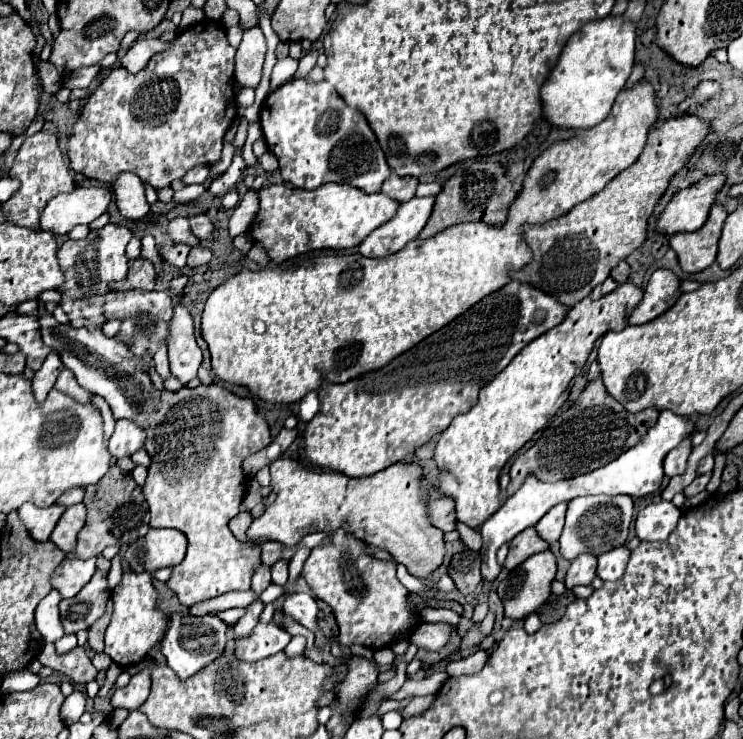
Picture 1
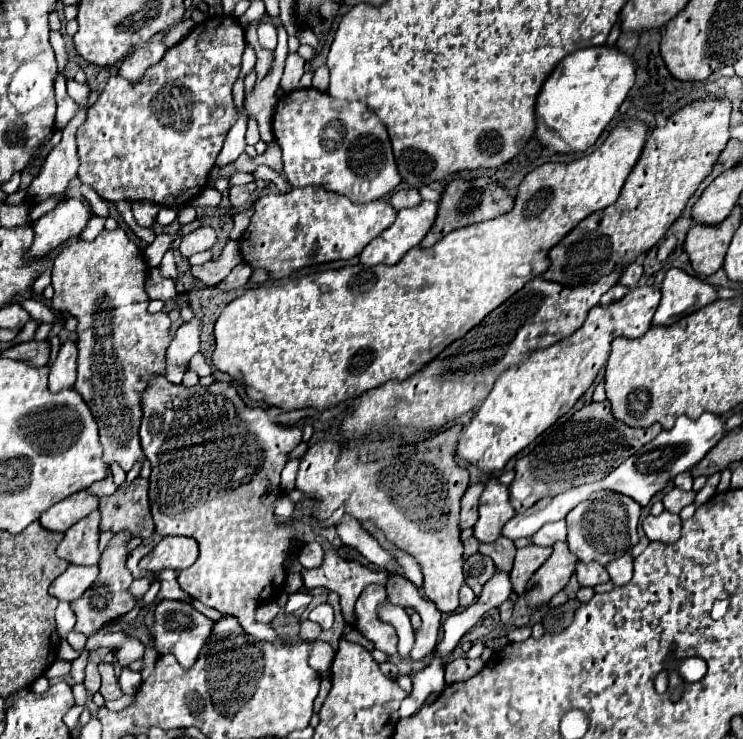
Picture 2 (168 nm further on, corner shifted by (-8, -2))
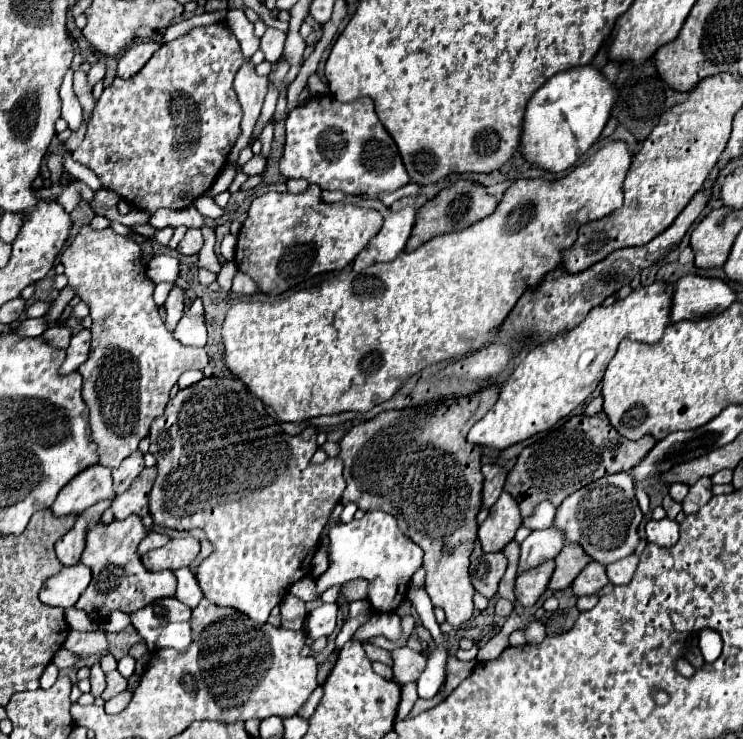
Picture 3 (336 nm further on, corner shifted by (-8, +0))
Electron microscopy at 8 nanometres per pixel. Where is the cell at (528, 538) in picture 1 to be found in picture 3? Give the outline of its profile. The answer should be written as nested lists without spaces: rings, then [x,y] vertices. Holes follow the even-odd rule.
[[[546,561],[526,573],[522,573],[522,577],[518,575],[516,579],[516,599],[524,605],[524,607],[532,607],[540,595],[546,591],[548,587],[548,581],[554,573],[554,561]]]

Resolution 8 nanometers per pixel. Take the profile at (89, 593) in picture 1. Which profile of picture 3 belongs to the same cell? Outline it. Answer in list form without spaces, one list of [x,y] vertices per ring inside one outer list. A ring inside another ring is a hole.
[[[130,515],[124,521],[114,519],[108,525],[104,525],[102,519],[98,519],[94,521],[94,525],[90,525],[86,535],[86,549],[82,553],[80,563],[92,569],[92,581],[80,595],[76,607],[86,611],[96,623],[106,619],[114,609],[124,613],[134,613],[156,599],[174,597],[176,577],[172,571],[160,571],[160,573],[152,573],[148,569],[144,571],[144,565],[136,549],[146,535],[148,529],[142,525],[142,519],[138,515]]]

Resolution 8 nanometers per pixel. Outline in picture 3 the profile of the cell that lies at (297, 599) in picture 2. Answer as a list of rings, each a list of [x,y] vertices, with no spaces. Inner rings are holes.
[[[368,511],[360,521],[340,523],[330,529],[330,567],[316,581],[318,593],[326,587],[344,585],[350,579],[368,581],[368,601],[376,611],[392,613],[404,599],[412,575],[422,567],[422,549],[410,541],[400,529],[398,521],[384,511]]]

